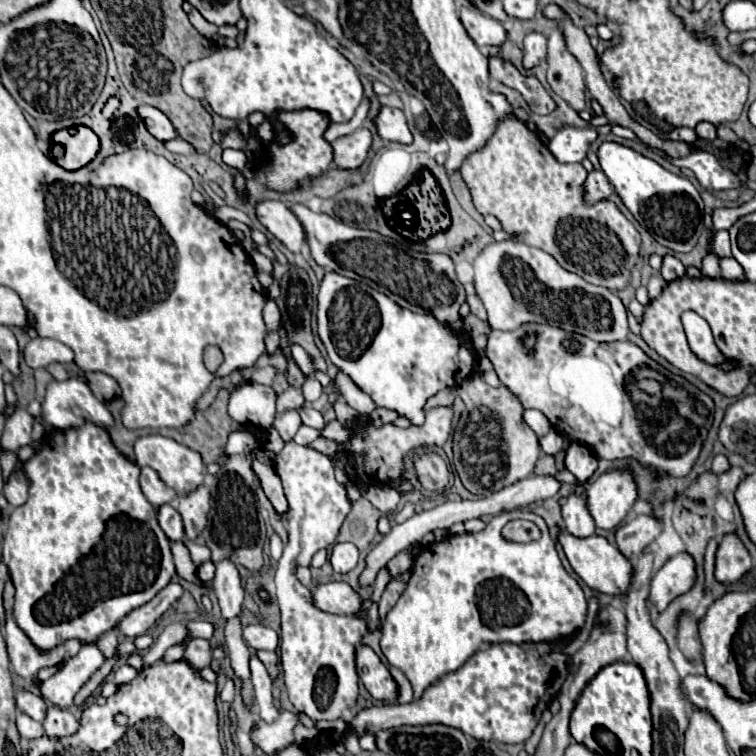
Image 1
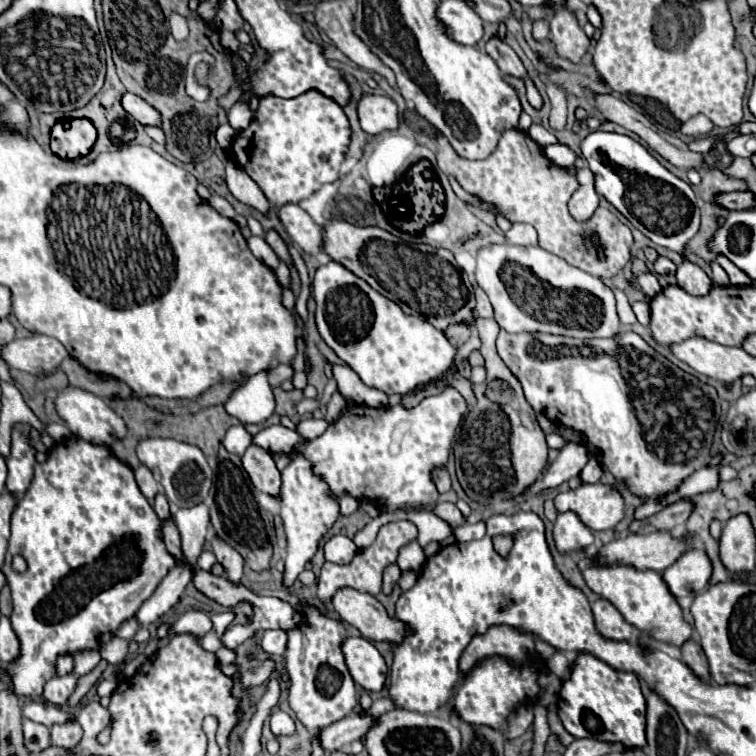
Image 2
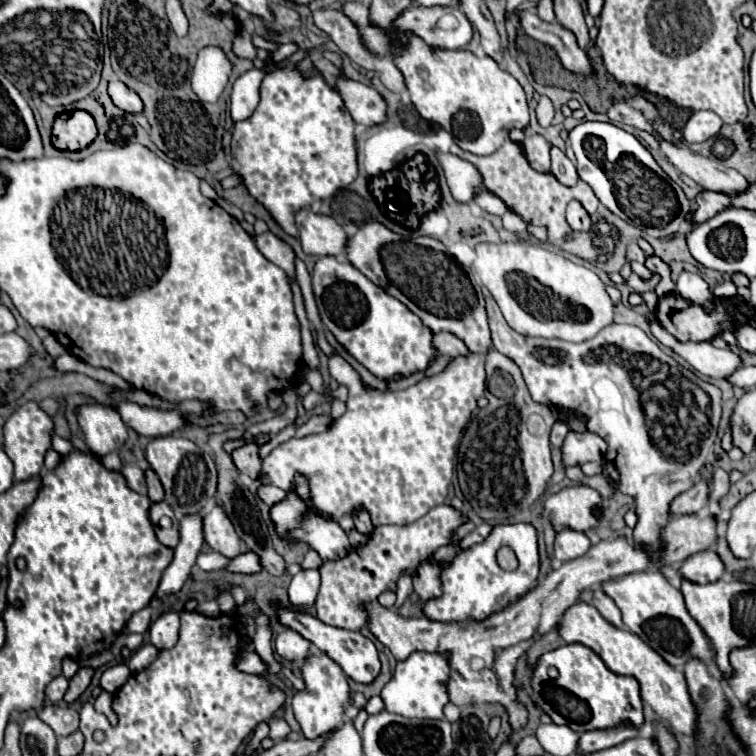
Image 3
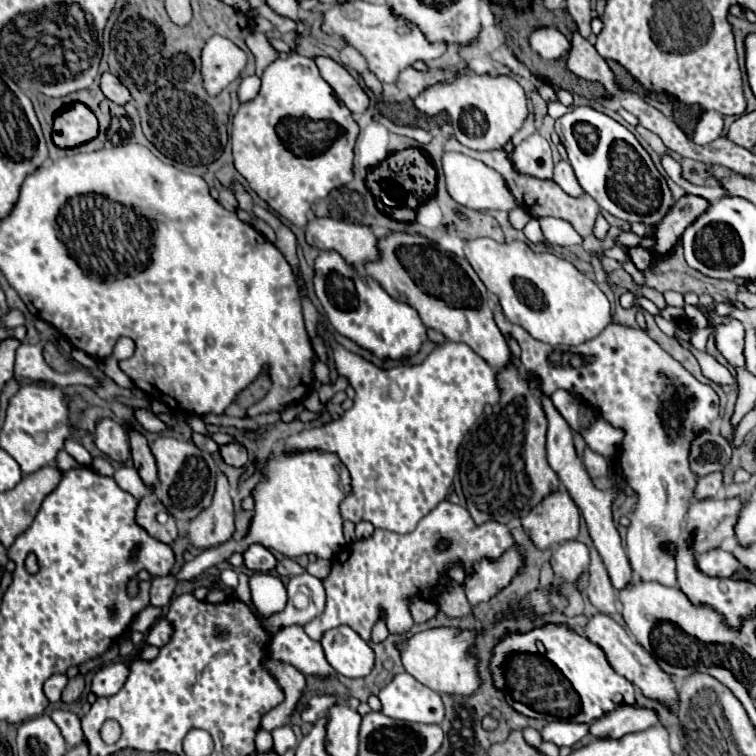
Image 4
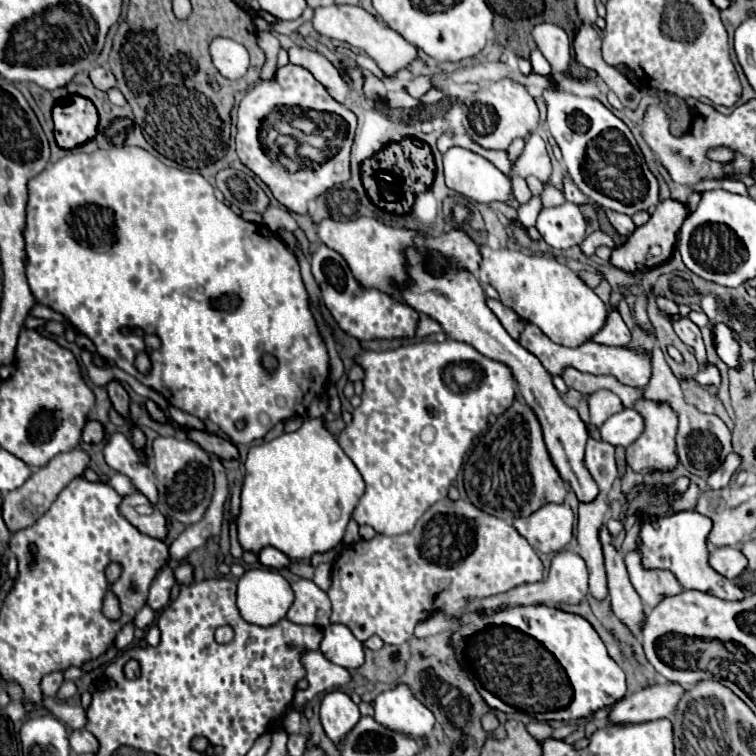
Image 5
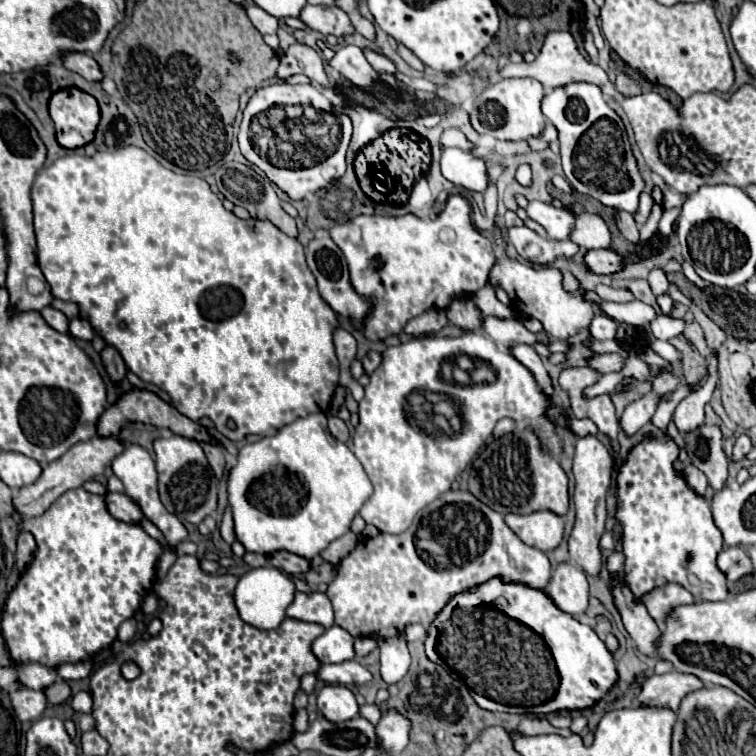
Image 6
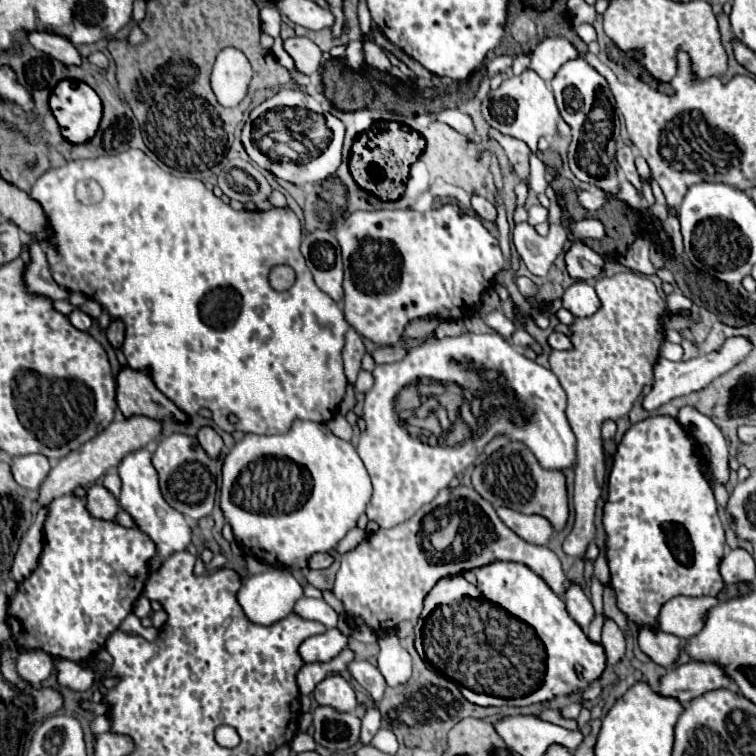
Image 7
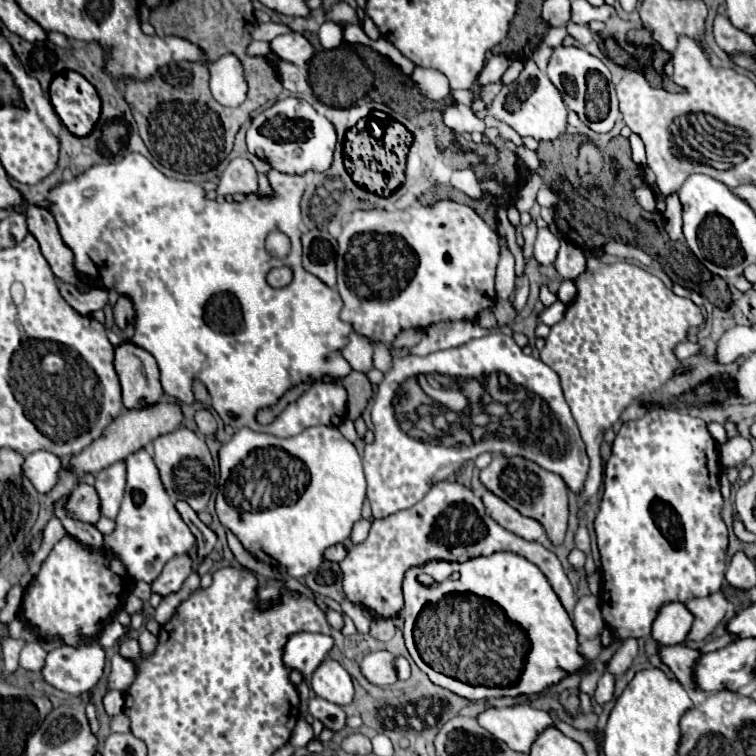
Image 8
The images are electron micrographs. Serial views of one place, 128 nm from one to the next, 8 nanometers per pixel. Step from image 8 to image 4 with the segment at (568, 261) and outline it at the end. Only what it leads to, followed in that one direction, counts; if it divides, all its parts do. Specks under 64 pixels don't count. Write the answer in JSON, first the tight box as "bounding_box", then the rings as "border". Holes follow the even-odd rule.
{"bounding_box":[628,194,708,270],"border":[[[686,194],[676,202],[676,208],[668,212],[668,216],[664,218],[664,224],[660,224],[660,228],[651,228],[651,231],[656,239],[669,239],[675,245],[686,230],[686,226],[690,226],[706,210],[708,210],[706,198]],[[630,248],[628,256],[632,258],[632,262],[636,264],[638,270],[646,270],[646,268],[652,264],[654,252],[648,252],[648,250],[644,250],[644,248]]]}

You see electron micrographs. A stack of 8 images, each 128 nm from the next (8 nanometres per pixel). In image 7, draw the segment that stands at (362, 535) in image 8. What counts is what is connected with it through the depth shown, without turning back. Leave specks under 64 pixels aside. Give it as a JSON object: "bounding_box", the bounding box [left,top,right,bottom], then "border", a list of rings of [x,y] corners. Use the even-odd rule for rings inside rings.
{"bounding_box":[336,528,366,554],"border":[[[352,528],[352,530],[338,542],[336,552],[338,552],[338,554],[346,554],[346,552],[350,552],[352,548],[356,548],[364,538],[366,538],[366,532],[364,532],[364,530]]]}

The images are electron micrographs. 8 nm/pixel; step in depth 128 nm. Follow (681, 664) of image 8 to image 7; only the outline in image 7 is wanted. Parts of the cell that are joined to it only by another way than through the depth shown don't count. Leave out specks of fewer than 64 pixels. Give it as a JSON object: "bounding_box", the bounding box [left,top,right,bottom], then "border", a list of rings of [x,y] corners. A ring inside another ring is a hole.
{"bounding_box":[638,626,680,668],"border":[[[650,626],[638,628],[638,646],[646,656],[664,668],[670,668],[680,654],[680,640],[676,636]]]}

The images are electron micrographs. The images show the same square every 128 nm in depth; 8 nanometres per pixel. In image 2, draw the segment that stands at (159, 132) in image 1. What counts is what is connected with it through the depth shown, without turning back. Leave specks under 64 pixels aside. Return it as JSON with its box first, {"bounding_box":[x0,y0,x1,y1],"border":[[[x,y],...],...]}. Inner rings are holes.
{"bounding_box":[122,92,162,126],"border":[[[126,92],[122,96],[122,104],[124,104],[124,110],[132,118],[136,118],[140,124],[144,124],[144,126],[160,126],[162,124],[160,112],[154,106],[150,106],[148,102],[144,102],[140,96]]]}

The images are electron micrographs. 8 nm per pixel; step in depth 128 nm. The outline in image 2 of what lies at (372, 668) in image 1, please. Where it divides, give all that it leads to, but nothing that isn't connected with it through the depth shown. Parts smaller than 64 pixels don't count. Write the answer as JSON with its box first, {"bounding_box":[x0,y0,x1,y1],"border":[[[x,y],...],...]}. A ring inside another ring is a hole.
{"bounding_box":[342,638,388,692],"border":[[[348,638],[342,648],[354,682],[368,692],[380,692],[386,684],[388,668],[374,644],[366,638]]]}

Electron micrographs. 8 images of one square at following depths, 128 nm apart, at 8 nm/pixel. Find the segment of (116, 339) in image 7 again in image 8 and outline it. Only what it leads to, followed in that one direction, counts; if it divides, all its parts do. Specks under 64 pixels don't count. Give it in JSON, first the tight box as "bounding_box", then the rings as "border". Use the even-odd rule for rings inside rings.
{"bounding_box":[114,296,134,330],"border":[[[120,296],[114,306],[114,324],[118,326],[118,330],[126,330],[126,326],[132,322],[132,318],[134,318],[134,312],[132,312],[130,300]]]}

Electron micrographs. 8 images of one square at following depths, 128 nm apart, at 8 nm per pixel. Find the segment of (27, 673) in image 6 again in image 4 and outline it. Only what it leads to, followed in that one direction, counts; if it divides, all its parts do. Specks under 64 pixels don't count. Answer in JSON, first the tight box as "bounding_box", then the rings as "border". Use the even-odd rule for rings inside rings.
{"bounding_box":[44,674,68,702],"border":[[[56,674],[56,676],[50,676],[46,682],[44,682],[44,694],[50,702],[58,702],[60,700],[60,694],[66,686],[68,678],[64,674]]]}

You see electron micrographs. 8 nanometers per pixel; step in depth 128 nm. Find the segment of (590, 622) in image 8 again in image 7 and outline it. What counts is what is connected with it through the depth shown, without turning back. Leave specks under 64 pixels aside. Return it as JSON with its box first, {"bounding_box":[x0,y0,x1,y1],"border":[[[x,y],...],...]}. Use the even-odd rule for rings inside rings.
{"bounding_box":[564,582,594,628],"border":[[[570,582],[570,588],[564,592],[564,602],[566,602],[568,614],[570,614],[582,628],[588,628],[590,620],[594,618],[594,608],[592,608],[592,602],[588,600],[588,596],[584,594],[584,590],[580,588],[580,584]]]}

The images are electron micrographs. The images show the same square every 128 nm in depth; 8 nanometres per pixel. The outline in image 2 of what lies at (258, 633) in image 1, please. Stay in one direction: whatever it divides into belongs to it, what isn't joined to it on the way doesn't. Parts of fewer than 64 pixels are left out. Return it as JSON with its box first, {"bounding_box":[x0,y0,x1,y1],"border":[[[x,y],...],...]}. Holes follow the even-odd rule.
{"bounding_box":[260,630,286,656],"border":[[[264,630],[260,638],[260,646],[264,652],[272,656],[280,656],[286,650],[286,632],[284,630]]]}

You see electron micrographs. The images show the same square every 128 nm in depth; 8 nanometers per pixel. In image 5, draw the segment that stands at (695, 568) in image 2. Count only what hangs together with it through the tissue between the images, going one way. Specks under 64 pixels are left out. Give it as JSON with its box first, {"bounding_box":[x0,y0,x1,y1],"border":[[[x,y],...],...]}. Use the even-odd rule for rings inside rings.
{"bounding_box":[710,548,748,580],"border":[[[714,548],[710,552],[710,566],[728,580],[734,580],[744,568],[748,560],[736,548]]]}

